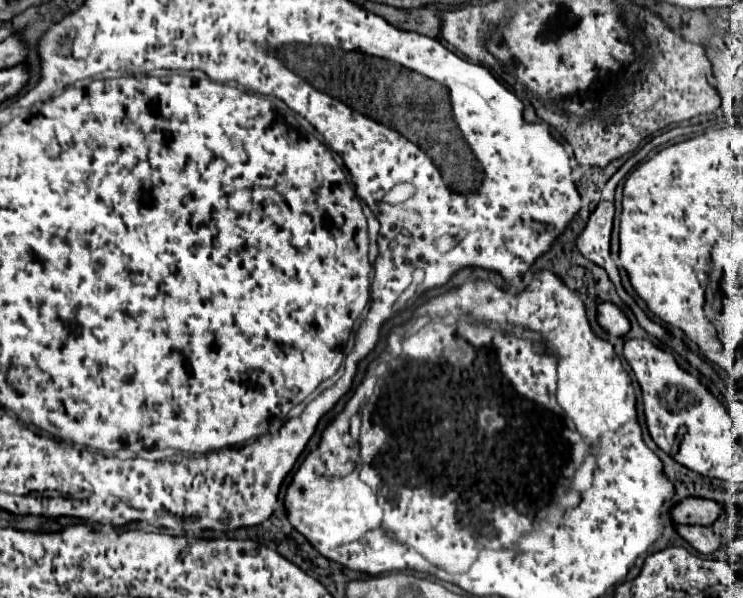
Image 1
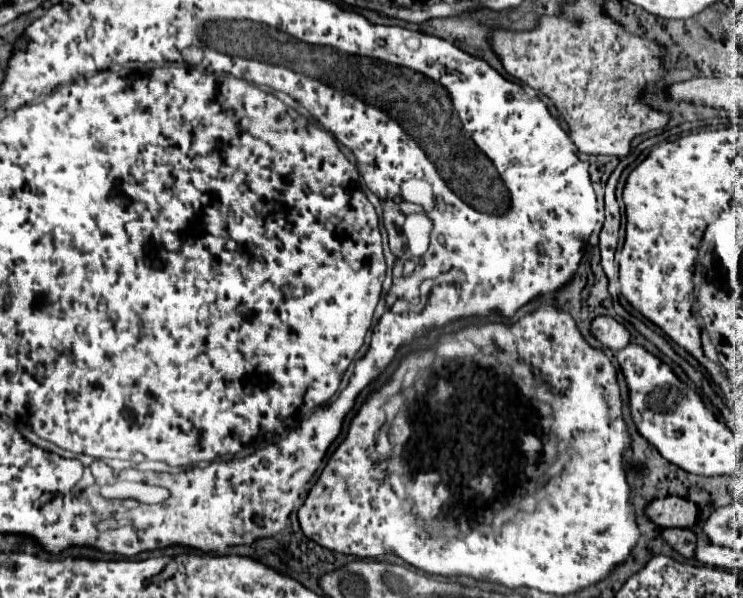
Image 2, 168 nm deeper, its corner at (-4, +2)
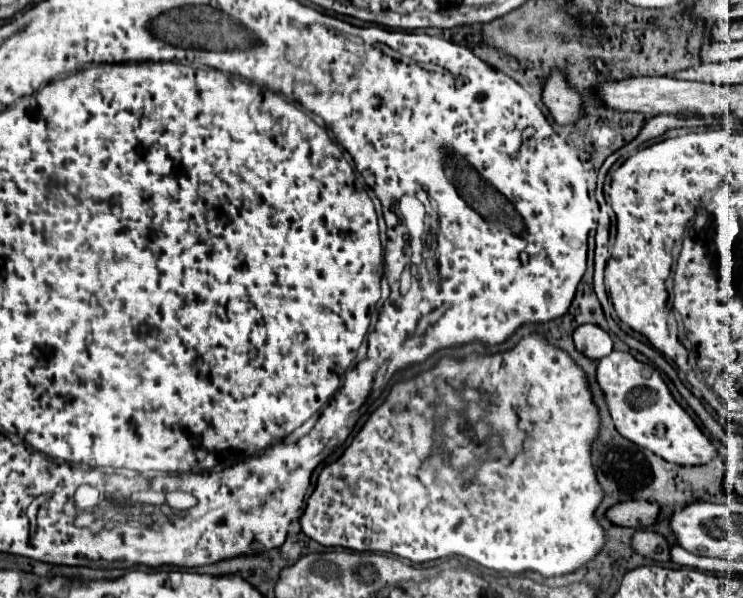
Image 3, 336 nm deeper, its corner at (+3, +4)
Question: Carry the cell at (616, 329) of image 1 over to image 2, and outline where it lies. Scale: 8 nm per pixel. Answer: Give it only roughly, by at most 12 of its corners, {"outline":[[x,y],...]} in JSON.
{"outline":[[611,316],[591,322],[595,340],[613,352],[629,344],[629,332]]}

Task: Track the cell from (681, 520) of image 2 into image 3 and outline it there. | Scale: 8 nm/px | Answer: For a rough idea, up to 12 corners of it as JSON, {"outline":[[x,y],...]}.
{"outline":[[630,500],[608,510],[620,526],[646,528],[658,520],[658,504]]}

